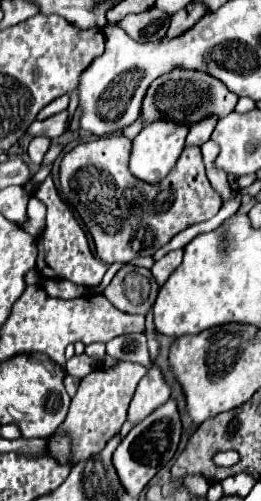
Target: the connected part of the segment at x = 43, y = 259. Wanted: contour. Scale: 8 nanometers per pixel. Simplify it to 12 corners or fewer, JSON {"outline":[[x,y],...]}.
{"outline":[[51,175],[35,189],[47,207],[37,271],[99,285],[107,271],[59,197]]}

